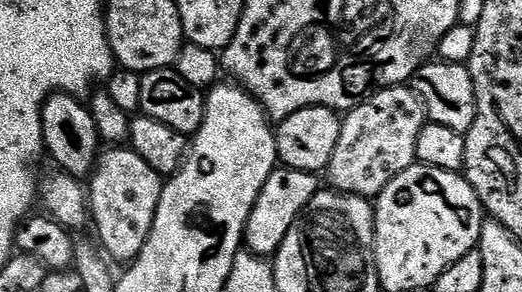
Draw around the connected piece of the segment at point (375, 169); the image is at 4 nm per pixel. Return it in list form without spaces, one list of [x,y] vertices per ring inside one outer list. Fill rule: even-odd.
[[[406,84],[384,88],[356,108],[345,111],[340,140],[336,143],[336,152],[332,152],[332,160],[328,167],[329,185],[339,194],[351,194],[367,200],[377,199],[378,194],[384,192],[384,188],[388,188],[388,184],[392,184],[396,176],[400,176],[400,172],[415,165],[416,140],[420,140],[420,132],[427,121],[424,104]]]

